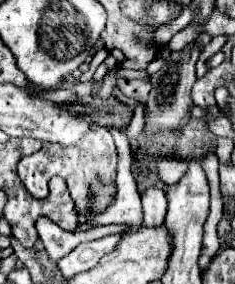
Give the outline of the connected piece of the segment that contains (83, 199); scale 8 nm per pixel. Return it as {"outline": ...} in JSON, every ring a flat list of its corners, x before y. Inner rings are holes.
{"outline":[[91,124,91,130,75,146,59,146,59,144,45,142,39,152,25,156,19,162,17,173,27,191,37,199,43,199,48,195,48,183,53,176,61,176,67,182,75,208,81,212,79,224,85,224,93,216,105,212,105,208,113,202,115,192,117,192,115,190,115,168,117,168,117,150,115,150,111,134,105,128],[91,206,95,206,95,210,87,214,87,208]]}

